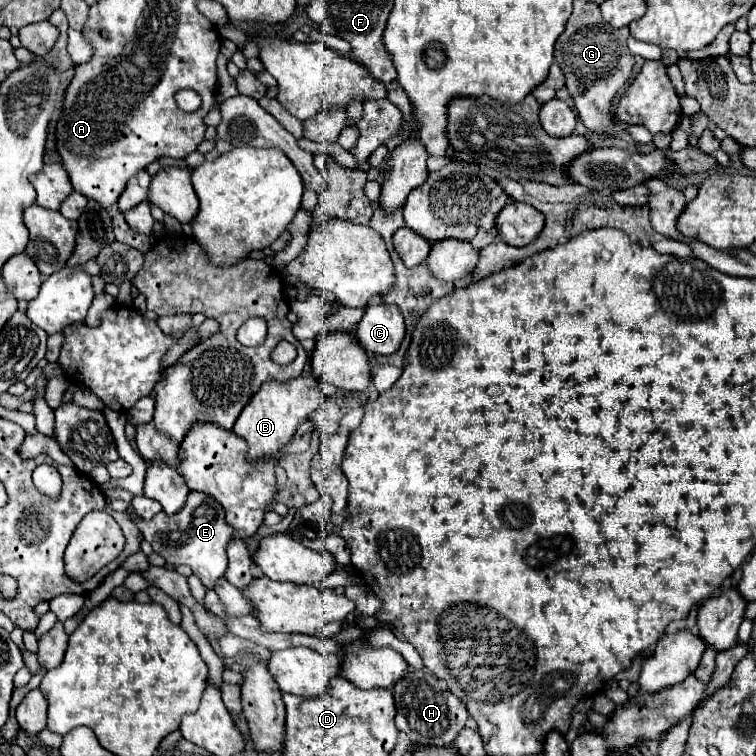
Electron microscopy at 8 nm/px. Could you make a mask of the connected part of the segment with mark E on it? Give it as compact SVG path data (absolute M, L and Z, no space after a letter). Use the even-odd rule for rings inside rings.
M190 492L186 506L178 514L166 516L160 512L152 520L142 520L138 528L154 552L160 552L160 556L172 566L190 566L206 588L214 588L216 580L224 576L228 564L226 546L234 538L234 532L224 520L224 510L216 504L216 500L212 500L212 496Z

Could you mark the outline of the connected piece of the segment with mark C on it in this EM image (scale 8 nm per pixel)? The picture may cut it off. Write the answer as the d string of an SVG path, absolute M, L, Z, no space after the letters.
M372 304L352 332L352 338L368 354L394 354L400 348L404 330L404 318L396 306Z

